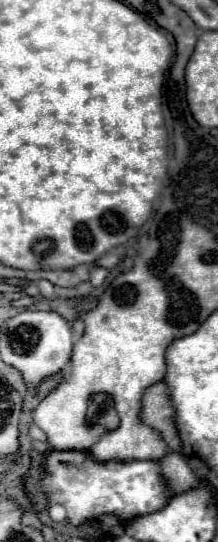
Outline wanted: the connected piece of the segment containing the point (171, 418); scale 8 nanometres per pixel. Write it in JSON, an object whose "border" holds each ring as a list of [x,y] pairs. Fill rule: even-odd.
{"border":[[[157,382],[145,390],[141,420],[161,432],[171,452],[179,452],[181,440],[179,440],[177,426],[175,426],[175,410],[169,402],[167,390],[169,388],[165,382]]]}

